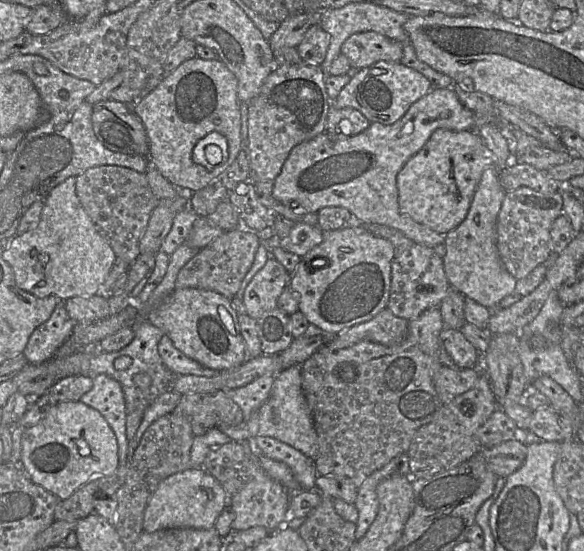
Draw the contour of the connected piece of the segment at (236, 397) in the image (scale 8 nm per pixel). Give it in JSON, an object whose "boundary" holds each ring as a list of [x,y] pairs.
{"boundary":[[[263,375],[242,387],[222,391],[241,408],[243,420],[248,420],[268,399],[273,381],[271,375]]]}

